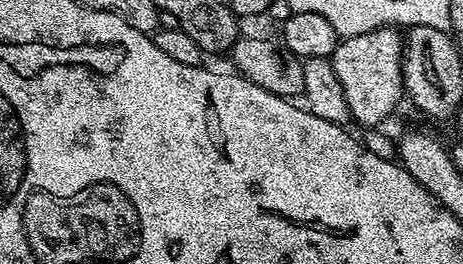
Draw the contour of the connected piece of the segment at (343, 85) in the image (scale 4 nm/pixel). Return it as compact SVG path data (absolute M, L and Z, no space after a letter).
M397 27L376 28L370 33L339 39L328 64L334 67L337 87L347 99L347 113L363 129L381 125L381 120L404 100L402 86L402 49L404 36Z

